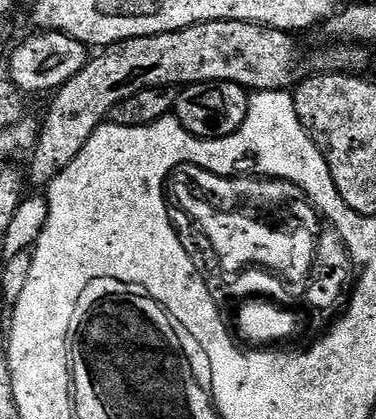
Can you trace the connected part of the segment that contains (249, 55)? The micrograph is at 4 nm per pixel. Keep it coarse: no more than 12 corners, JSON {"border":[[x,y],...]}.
{"border":[[244,20],[129,38],[50,97],[46,189],[117,102],[153,86],[308,79],[294,35]]}

